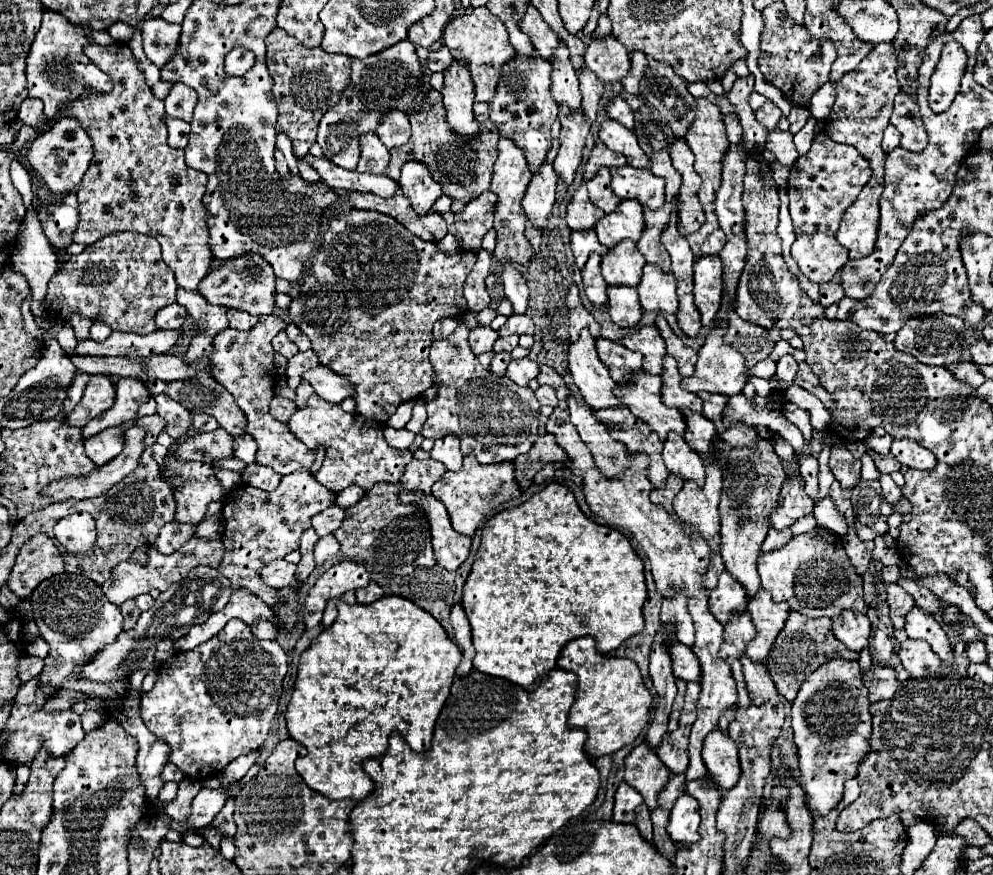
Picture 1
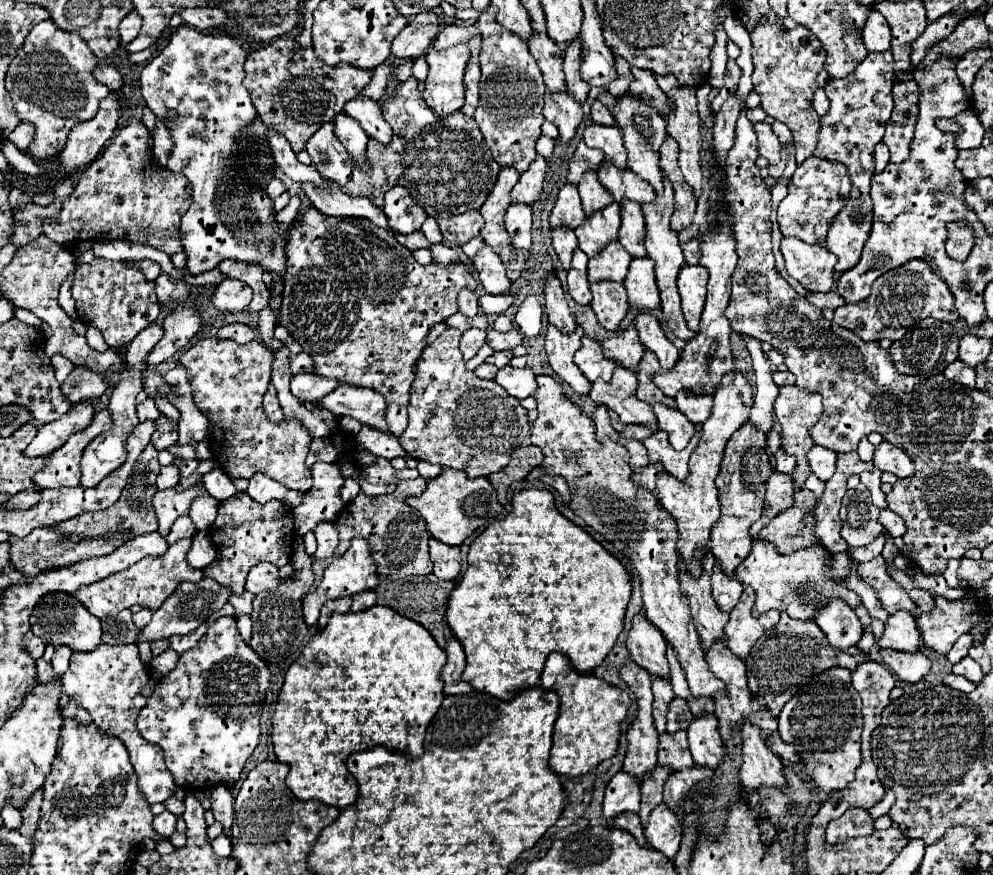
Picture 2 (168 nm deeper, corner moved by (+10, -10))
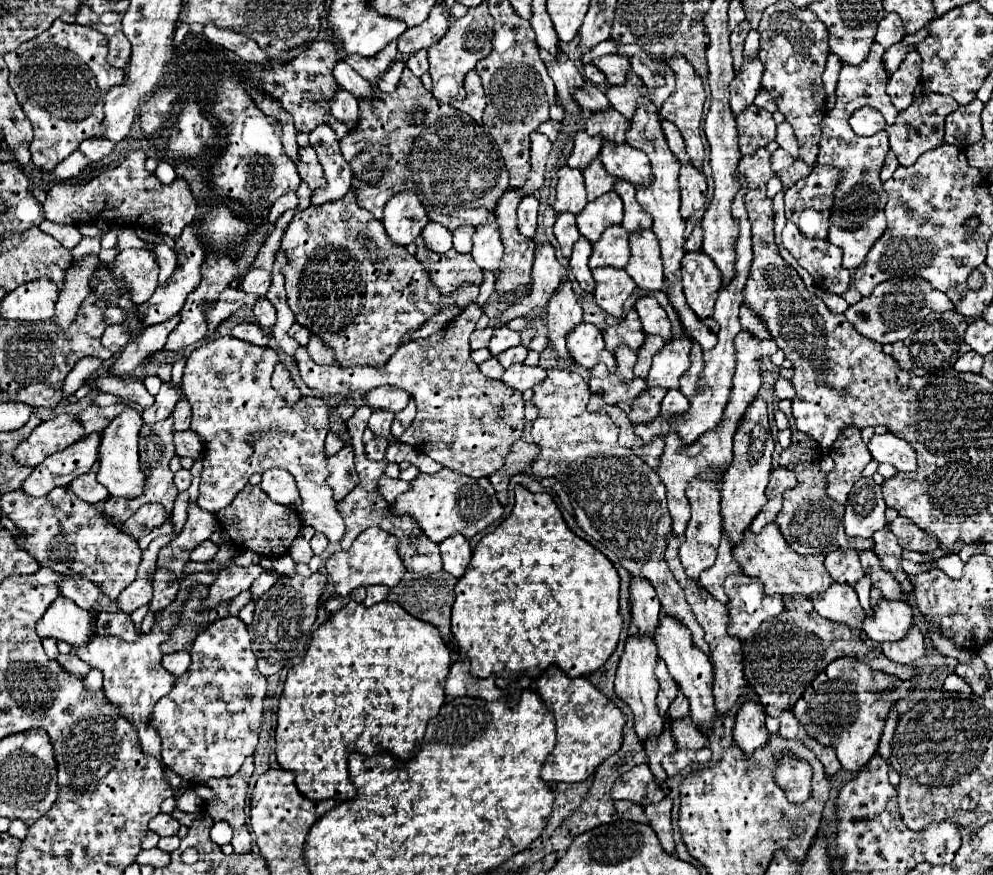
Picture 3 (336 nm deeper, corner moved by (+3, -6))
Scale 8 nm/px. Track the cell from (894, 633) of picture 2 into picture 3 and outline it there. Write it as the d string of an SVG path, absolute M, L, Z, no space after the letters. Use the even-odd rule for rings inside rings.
M885 601L875 609L873 619L865 617L863 621L863 631L877 643L883 641L899 641L905 639L907 631L915 625L913 609L905 601Z

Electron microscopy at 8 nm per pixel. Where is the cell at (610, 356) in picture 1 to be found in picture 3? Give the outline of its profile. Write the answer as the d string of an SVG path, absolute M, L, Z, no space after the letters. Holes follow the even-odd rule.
M581 323L571 331L567 335L567 349L573 359L587 369L593 369L597 363L605 363L611 373L617 371L615 357L605 349L603 335L593 323Z

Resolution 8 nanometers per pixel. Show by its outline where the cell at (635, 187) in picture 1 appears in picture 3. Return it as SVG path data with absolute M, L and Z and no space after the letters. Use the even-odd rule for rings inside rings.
M605 141L599 159L605 171L617 179L625 179L635 187L647 187L653 183L653 173L647 155L627 143L615 145Z

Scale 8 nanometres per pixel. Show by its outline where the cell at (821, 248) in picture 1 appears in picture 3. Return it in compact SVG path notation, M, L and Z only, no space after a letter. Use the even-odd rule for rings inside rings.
M787 223L783 229L783 247L813 277L819 289L835 295L843 295L849 289L851 277L841 265L843 251L839 247L821 239L803 237L793 223Z

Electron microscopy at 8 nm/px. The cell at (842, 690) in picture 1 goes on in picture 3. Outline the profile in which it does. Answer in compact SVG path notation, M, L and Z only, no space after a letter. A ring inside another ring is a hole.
M841 657L811 681L801 699L795 703L793 715L799 719L811 739L835 749L843 769L859 771L877 751L891 705L907 697L911 689L913 685L909 681L901 681L897 677L875 671L853 657ZM887 687L893 687L893 691L885 699L877 699L875 693Z

